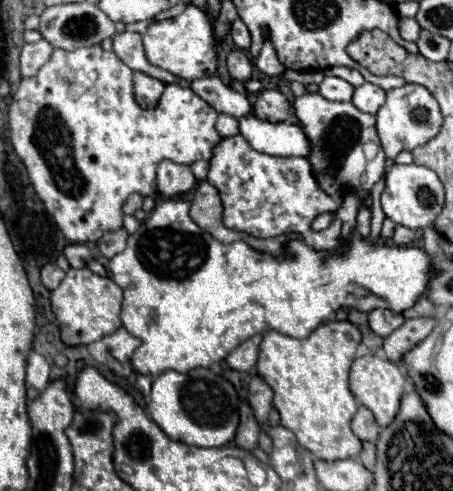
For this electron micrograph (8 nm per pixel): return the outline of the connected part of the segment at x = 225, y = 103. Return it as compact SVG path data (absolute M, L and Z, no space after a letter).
M219 76L193 80L191 90L197 96L201 96L203 100L207 100L207 104L211 104L211 108L215 108L215 112L219 112L219 114L229 114L233 118L241 118L251 112L251 104L249 104L247 96L243 96L243 94L235 92L231 86L223 84L223 80Z

